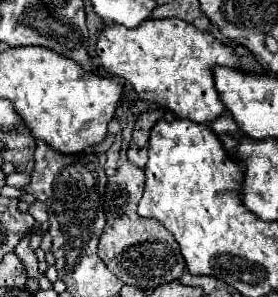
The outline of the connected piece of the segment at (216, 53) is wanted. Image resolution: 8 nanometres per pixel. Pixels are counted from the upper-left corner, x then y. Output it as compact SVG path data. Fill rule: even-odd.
M174 17L148 19L136 29L128 29L118 23L104 25L96 43L102 67L108 73L126 79L142 101L158 101L158 105L172 109L178 119L192 119L196 123L210 123L224 111L224 105L214 89L212 75L214 65L224 65L222 51L226 51L228 67L240 67L236 53L228 45Z

